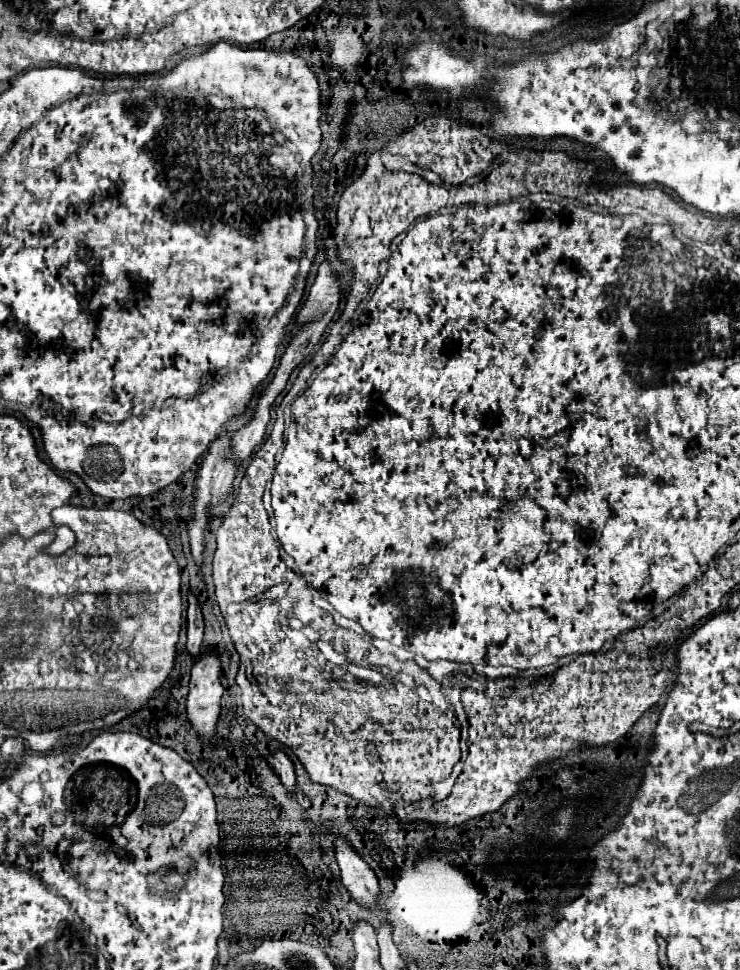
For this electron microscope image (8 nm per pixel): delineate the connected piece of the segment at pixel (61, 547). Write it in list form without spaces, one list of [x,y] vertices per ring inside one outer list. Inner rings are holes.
[[[58,528],[58,536],[56,536],[56,540],[54,540],[46,550],[48,550],[50,554],[58,556],[58,554],[66,552],[72,544],[74,544],[74,534],[72,534],[72,530],[68,530],[68,528]]]

